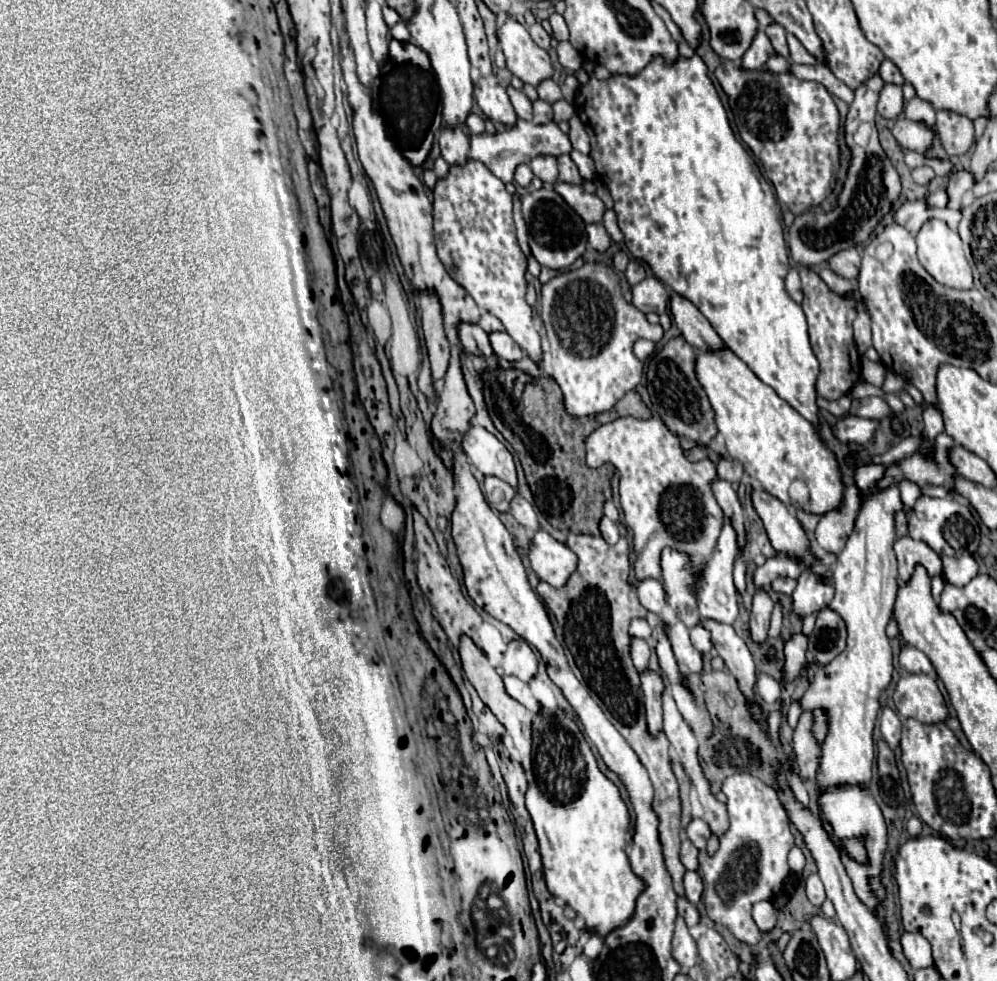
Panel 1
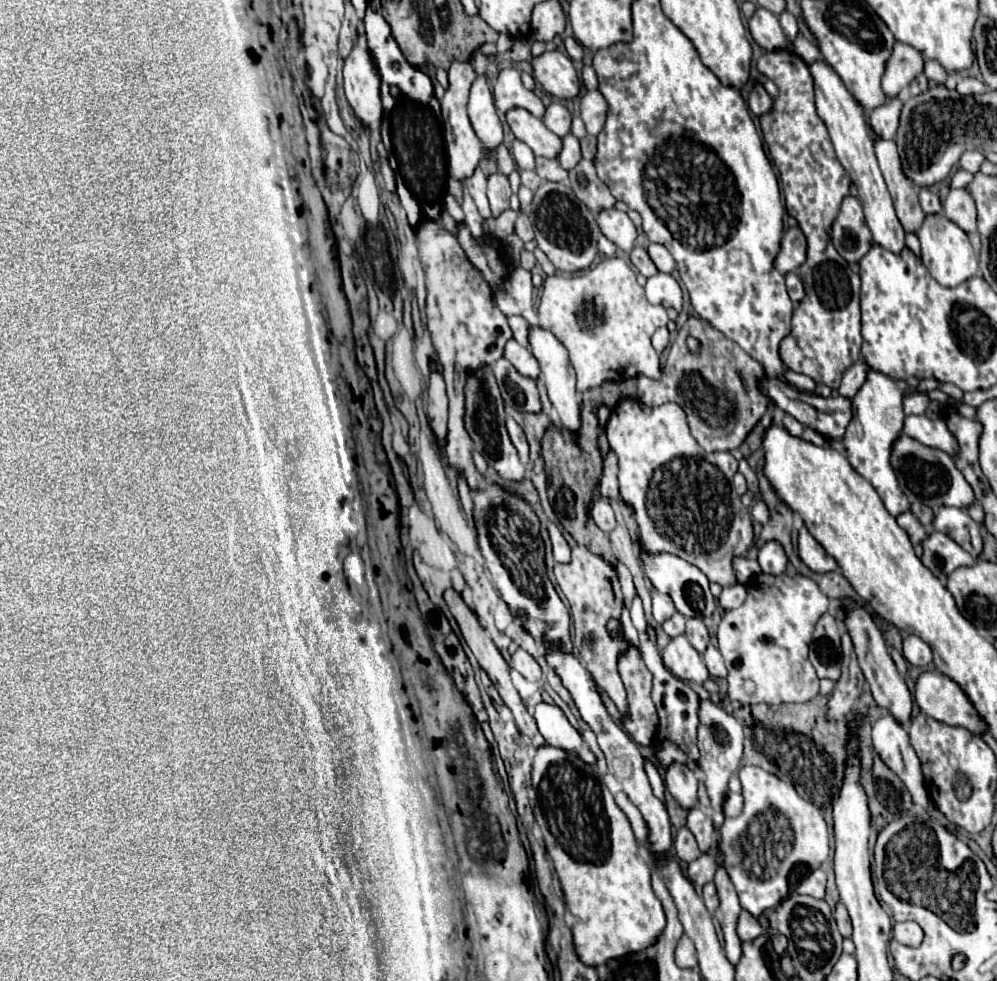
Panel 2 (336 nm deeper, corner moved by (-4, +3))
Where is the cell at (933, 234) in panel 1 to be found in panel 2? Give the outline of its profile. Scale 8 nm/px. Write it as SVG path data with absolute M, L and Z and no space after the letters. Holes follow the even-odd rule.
M927 215L917 231L917 237L921 241L921 259L925 267L943 287L957 287L969 277L977 275L977 257L965 231L961 231L961 227L957 227L945 215Z

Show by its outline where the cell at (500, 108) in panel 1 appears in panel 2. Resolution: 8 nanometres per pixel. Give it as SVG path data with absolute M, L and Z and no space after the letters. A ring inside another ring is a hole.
M513 107L505 113L505 121L511 127L513 135L527 143L531 151L539 157L557 157L561 151L561 137L557 137L553 131L549 131L541 119L529 115L529 111L521 107Z

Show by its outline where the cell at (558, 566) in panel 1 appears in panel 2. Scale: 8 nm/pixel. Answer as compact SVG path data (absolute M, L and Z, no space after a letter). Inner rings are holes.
M555 523L549 525L549 537L551 537L551 545L553 545L553 557L557 563L569 563L571 559L571 549L565 541L565 537L561 535L561 531L557 529Z

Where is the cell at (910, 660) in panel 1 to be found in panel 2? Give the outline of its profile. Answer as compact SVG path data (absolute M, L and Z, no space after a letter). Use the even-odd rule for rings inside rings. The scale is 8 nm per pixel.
M907 635L903 639L903 657L915 667L925 667L931 663L931 647L917 635Z

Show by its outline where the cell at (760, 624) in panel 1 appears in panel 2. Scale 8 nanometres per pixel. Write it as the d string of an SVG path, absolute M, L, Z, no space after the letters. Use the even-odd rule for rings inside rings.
M767 541L759 549L757 561L761 565L761 571L767 573L767 575L781 575L787 567L787 555L777 541Z

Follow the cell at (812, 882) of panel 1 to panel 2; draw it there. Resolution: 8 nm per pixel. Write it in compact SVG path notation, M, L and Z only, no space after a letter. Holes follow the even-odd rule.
M841 901L837 903L833 915L835 915L835 921L837 921L837 927L839 927L841 935L843 937L849 937L851 935L851 921L849 921L849 915L847 915L847 911L845 911L845 907L843 907Z

